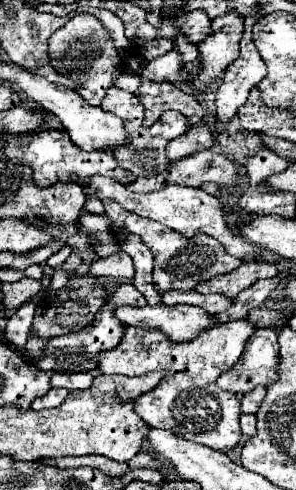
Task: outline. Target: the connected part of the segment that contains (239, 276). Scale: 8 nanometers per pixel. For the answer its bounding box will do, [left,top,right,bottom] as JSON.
[194,261,278,297]

